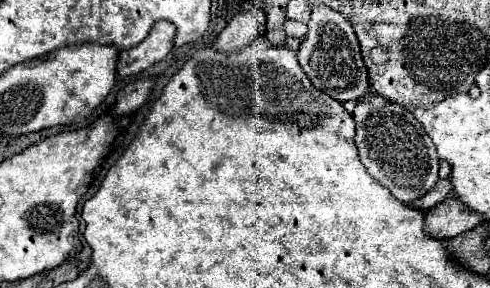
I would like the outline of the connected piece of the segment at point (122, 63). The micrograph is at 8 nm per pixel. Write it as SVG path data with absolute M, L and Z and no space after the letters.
M158 21L142 43L118 55L116 63L118 77L124 79L128 75L136 75L148 69L150 65L162 61L172 49L172 39L174 39L174 25L168 21Z

